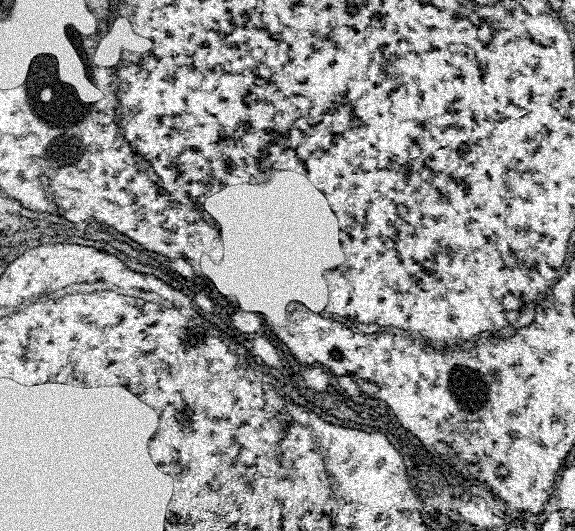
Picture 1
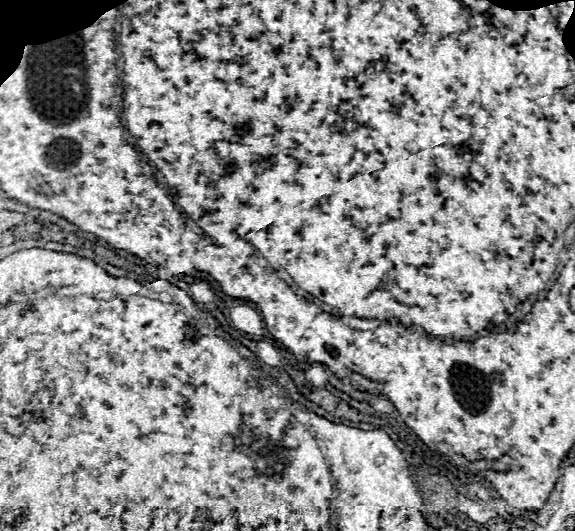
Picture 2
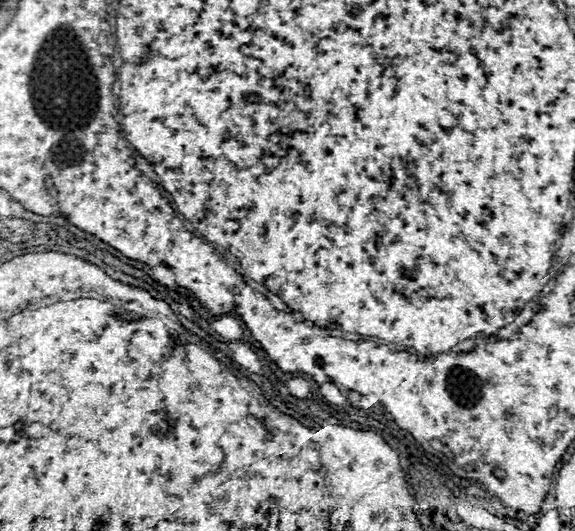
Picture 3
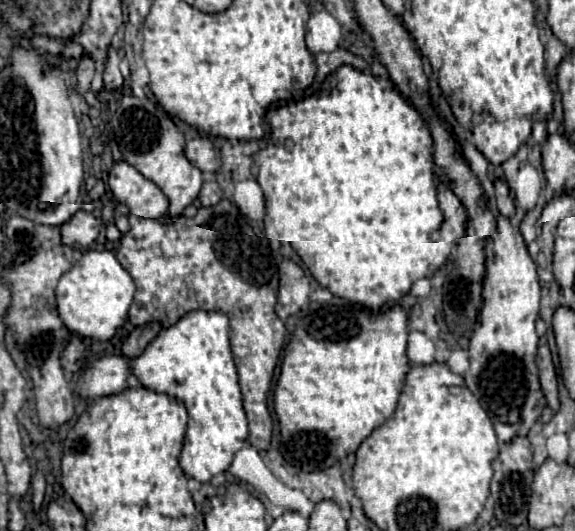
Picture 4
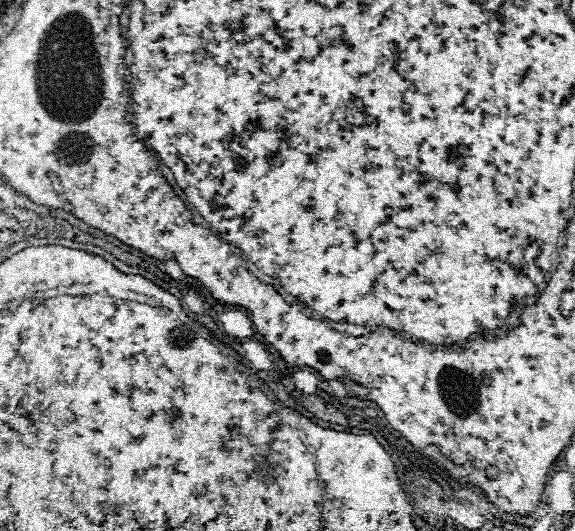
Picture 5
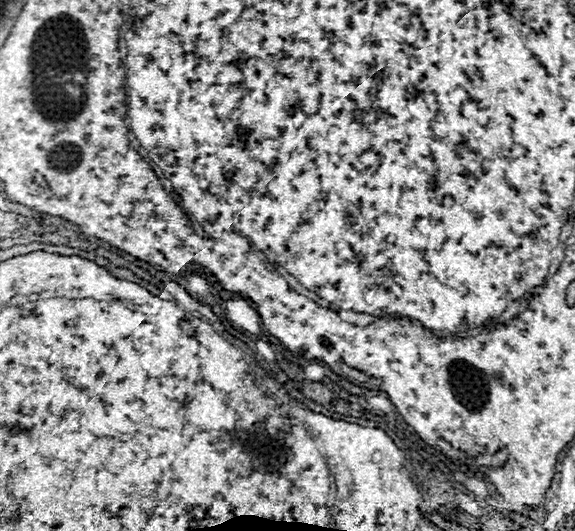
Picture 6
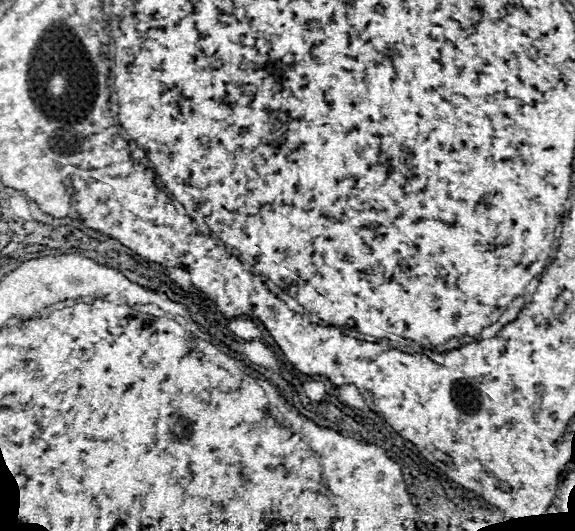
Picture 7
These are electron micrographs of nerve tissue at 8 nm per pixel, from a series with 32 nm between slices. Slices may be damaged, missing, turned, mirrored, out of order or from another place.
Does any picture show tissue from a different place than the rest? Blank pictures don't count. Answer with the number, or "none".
4

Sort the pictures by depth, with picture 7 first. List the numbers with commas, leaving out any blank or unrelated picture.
7, 3, 1, 5, 2, 6

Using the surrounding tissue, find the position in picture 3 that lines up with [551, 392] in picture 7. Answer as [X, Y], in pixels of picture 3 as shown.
[568, 393]

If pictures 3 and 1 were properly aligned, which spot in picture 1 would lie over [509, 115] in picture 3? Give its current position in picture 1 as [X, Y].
[506, 113]

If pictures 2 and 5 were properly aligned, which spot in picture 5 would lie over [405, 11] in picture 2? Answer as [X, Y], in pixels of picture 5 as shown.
[415, 7]

